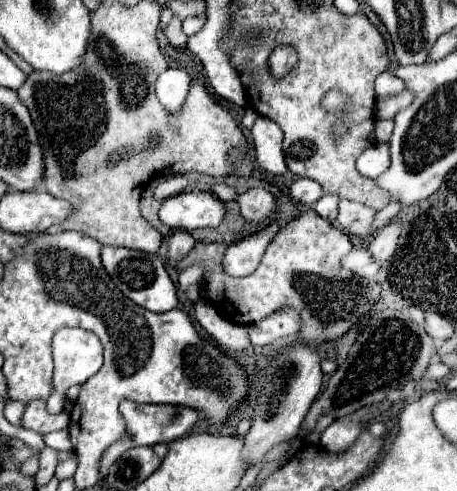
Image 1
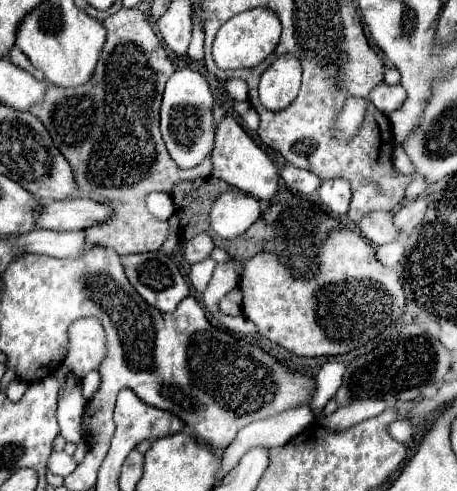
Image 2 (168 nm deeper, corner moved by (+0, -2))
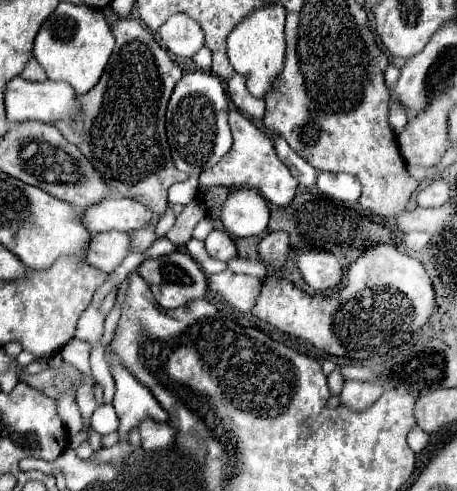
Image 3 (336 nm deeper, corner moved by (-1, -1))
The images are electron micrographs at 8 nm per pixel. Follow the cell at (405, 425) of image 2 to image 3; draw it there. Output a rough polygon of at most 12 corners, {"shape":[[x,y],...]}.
{"shape":[[418,426],[408,432],[408,444],[414,452],[424,450],[430,442]]}

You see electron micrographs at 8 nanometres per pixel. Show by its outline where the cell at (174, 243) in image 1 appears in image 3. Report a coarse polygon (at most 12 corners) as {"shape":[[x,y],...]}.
{"shape":[[214,230],[204,240],[216,260],[236,256],[236,246],[226,232]]}

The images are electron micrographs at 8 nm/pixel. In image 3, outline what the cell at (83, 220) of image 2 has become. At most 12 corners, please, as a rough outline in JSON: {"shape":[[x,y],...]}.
{"shape":[[106,198],[80,212],[90,234],[136,230],[150,210],[132,198]]}

